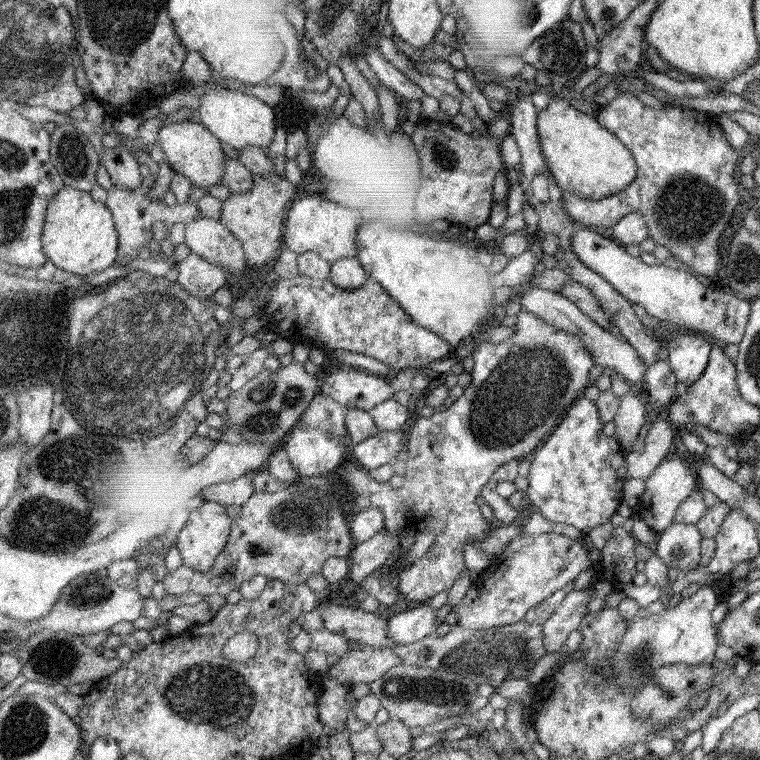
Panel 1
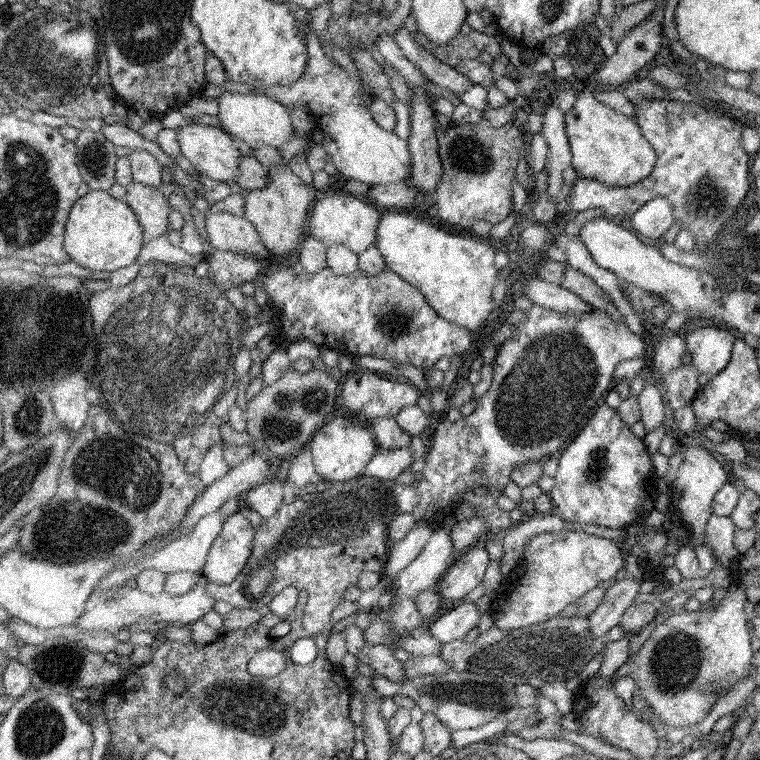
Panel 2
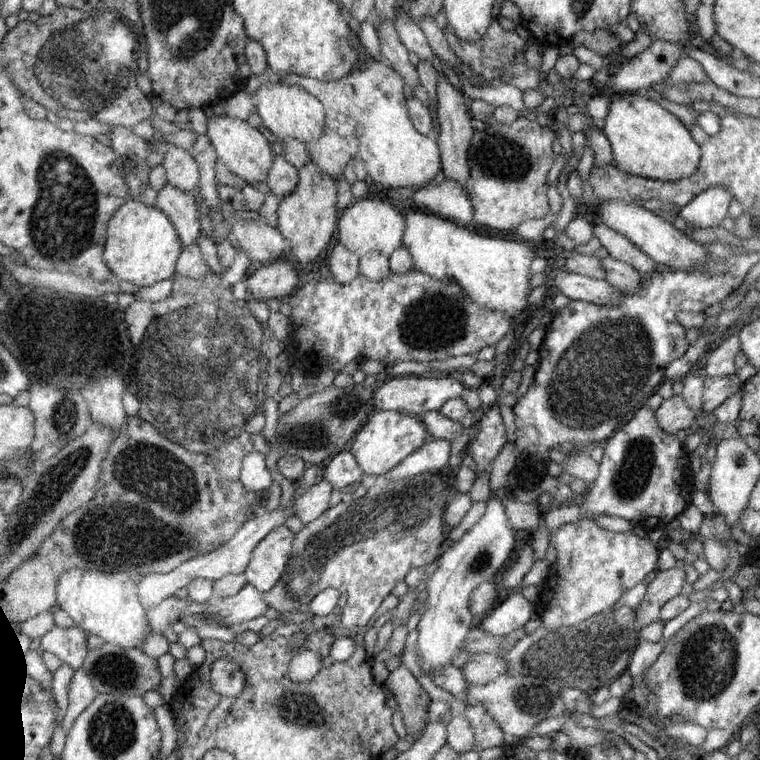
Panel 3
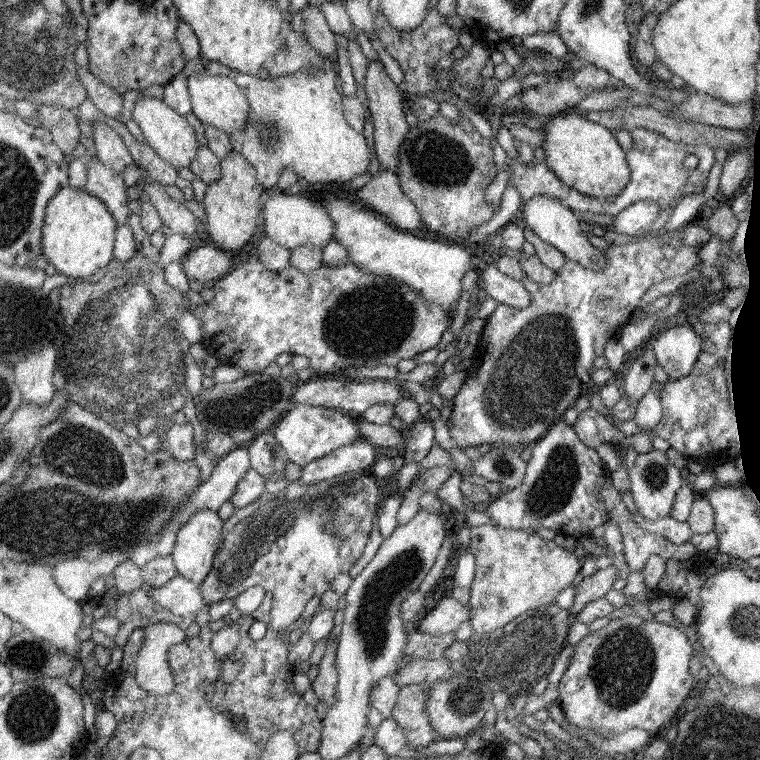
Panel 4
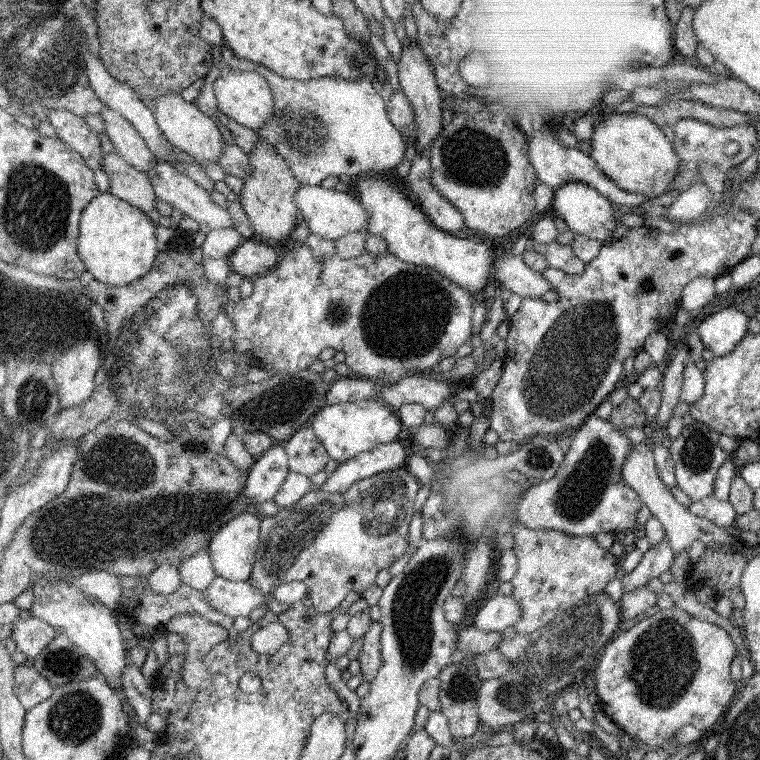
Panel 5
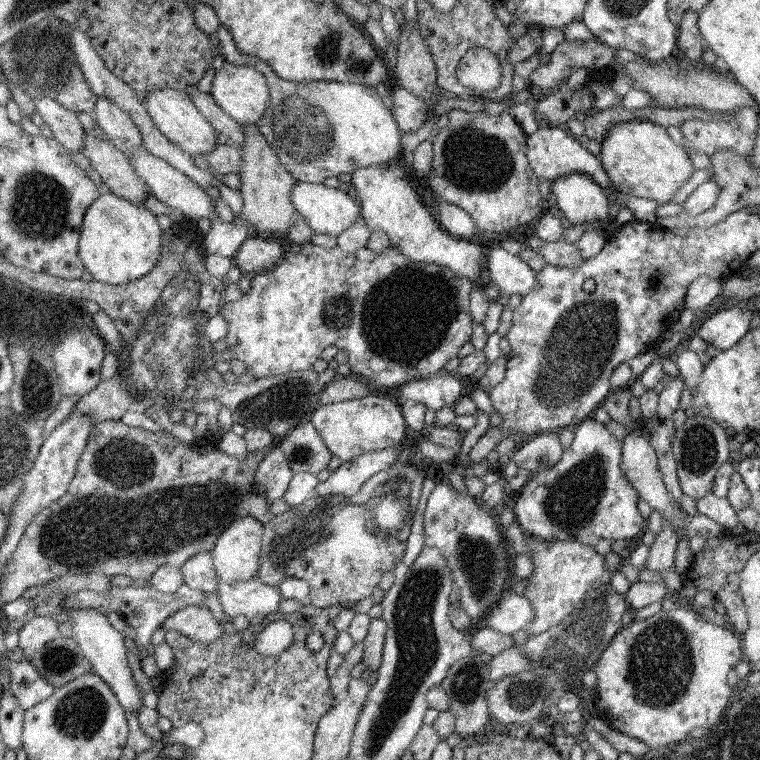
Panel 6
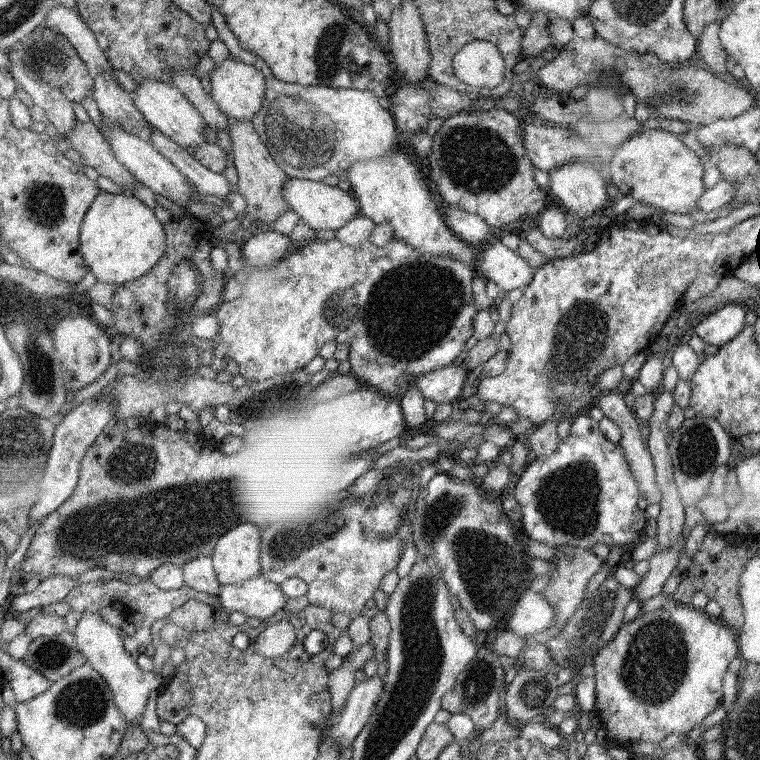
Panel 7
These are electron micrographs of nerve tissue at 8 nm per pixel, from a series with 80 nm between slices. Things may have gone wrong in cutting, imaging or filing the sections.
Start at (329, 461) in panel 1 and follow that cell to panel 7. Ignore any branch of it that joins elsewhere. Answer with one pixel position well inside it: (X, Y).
(360, 422)

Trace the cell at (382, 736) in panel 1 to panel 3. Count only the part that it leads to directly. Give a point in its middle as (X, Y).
(487, 733)

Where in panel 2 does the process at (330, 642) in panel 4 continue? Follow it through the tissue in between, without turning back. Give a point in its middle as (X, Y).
(378, 749)

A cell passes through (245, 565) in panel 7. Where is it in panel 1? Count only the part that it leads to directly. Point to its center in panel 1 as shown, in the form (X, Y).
(203, 539)

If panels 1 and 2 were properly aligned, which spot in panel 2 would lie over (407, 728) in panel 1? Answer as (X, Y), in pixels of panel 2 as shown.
(439, 729)

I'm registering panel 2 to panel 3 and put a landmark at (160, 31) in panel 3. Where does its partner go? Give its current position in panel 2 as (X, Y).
(123, 31)

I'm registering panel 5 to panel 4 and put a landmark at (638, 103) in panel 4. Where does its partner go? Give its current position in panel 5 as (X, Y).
(675, 91)

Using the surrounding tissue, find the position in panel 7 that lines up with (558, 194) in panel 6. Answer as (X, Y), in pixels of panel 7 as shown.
(559, 193)

